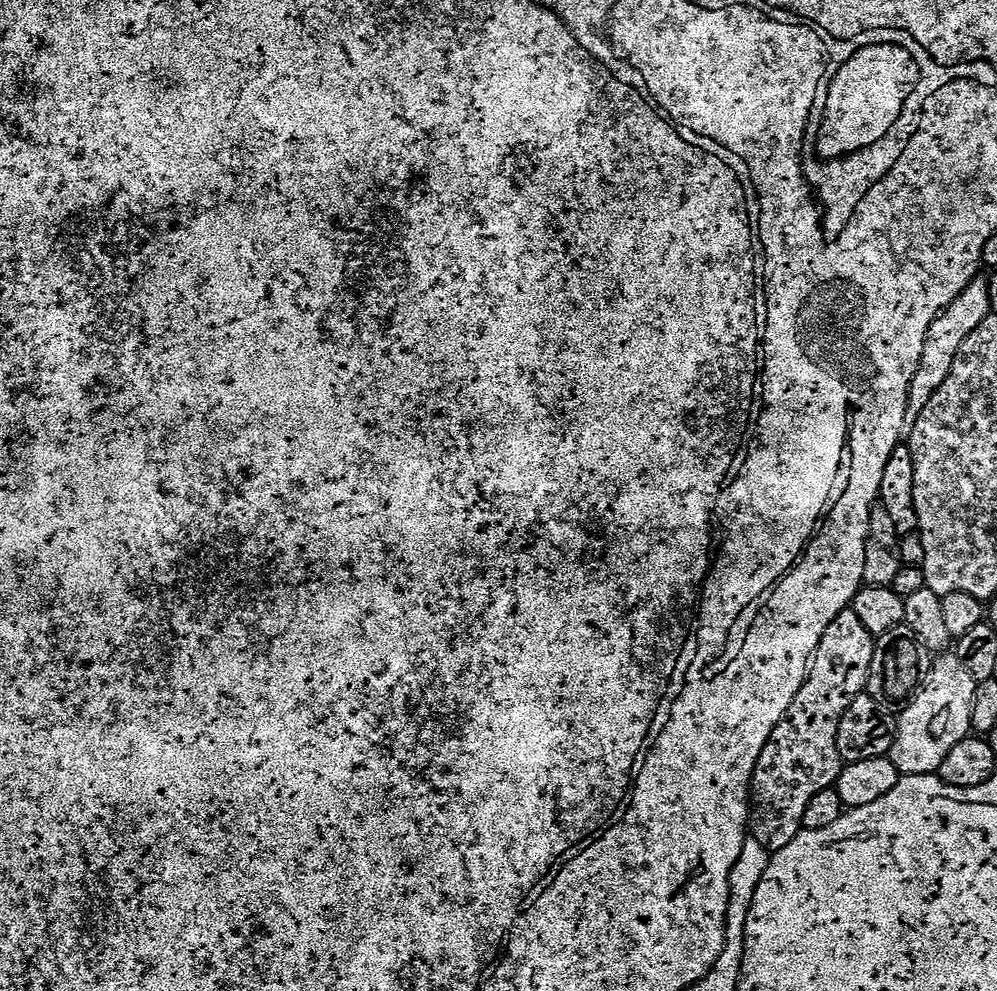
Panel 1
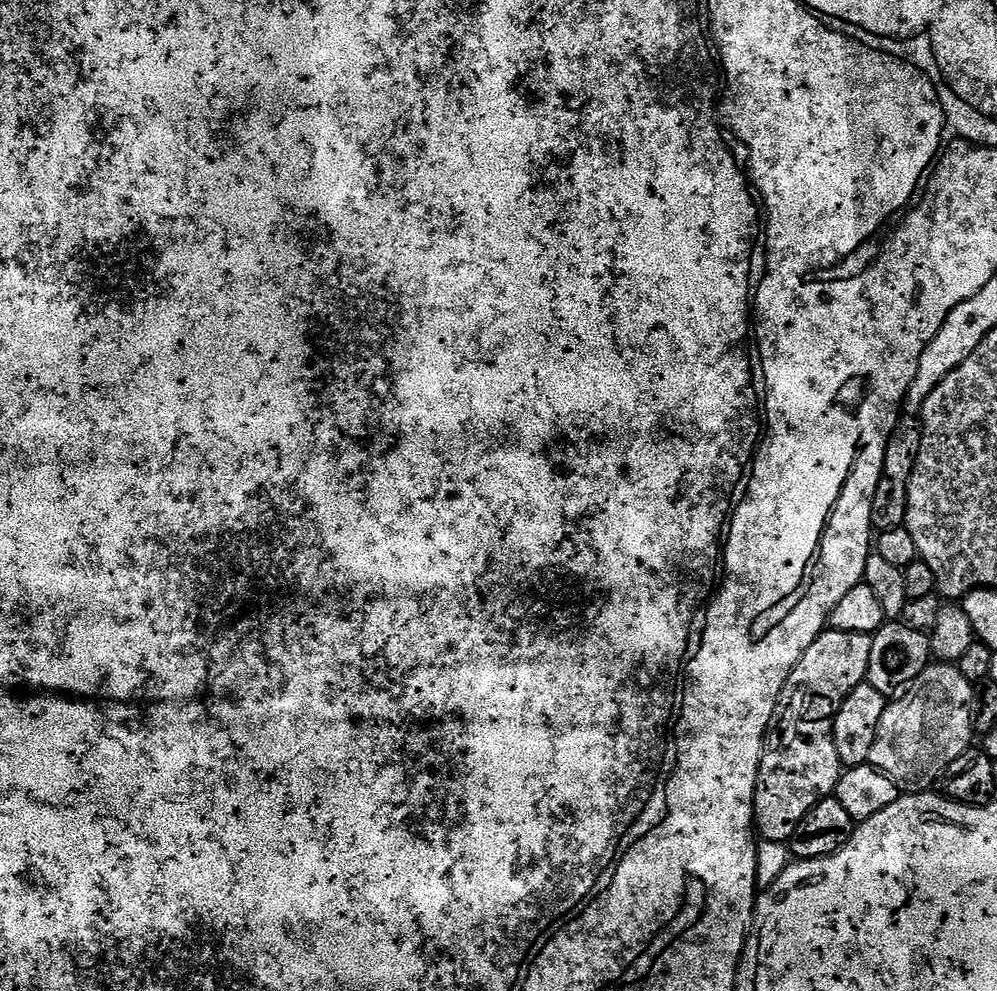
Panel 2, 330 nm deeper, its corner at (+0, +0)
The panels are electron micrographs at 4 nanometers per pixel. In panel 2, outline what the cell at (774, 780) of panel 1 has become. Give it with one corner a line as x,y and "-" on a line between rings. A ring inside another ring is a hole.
825,630
792,667
792,673
788,675
788,681
784,683
780,700
776,704
774,727
766,737
764,757
760,759
760,773
756,779
754,828
760,840
791,841
798,822
806,818
808,811
835,793
842,765
832,741
832,720
838,714
842,702
846,702
850,690
865,683
870,666
871,645
872,636
866,634

